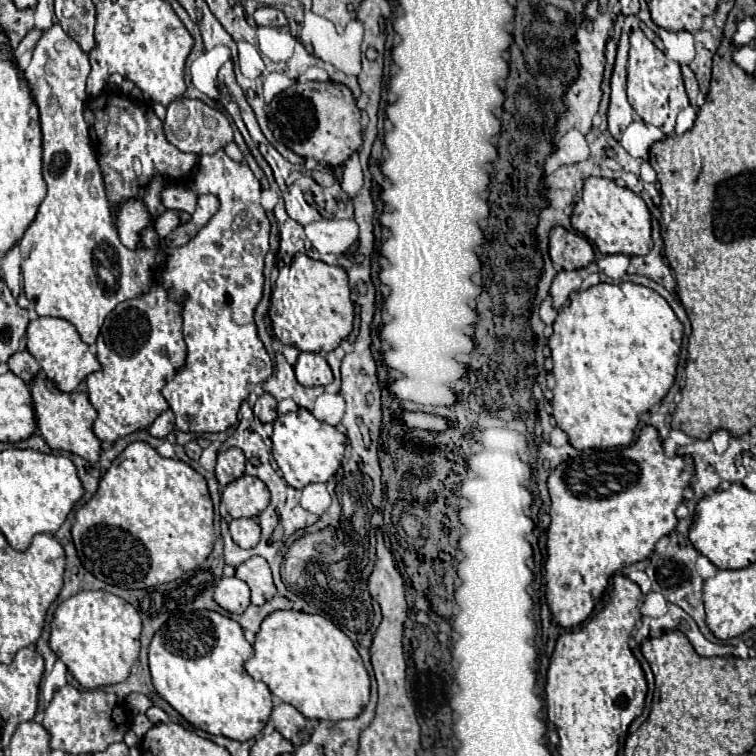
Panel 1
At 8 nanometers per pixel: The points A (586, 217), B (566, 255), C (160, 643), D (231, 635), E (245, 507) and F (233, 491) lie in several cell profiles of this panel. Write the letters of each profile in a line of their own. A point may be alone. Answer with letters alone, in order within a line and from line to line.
A
B
C D
E F

